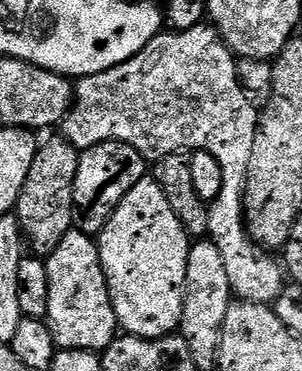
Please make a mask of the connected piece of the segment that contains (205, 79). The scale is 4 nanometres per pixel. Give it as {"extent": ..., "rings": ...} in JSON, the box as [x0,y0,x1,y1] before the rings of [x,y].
{"extent":[62,24,286,304],"rings":[[[201,24],[189,30],[161,32],[130,60],[75,83],[72,106],[62,123],[62,134],[73,148],[81,152],[94,148],[99,142],[121,142],[130,144],[130,148],[137,150],[146,160],[159,160],[181,152],[210,152],[210,156],[214,156],[222,168],[222,192],[218,192],[218,196],[208,206],[207,237],[222,255],[222,265],[226,267],[233,295],[245,302],[272,304],[284,291],[286,270],[277,259],[277,263],[272,259],[275,257],[271,253],[253,242],[244,226],[244,189],[260,114],[257,103],[242,88],[237,61],[232,49],[211,25]]]}

